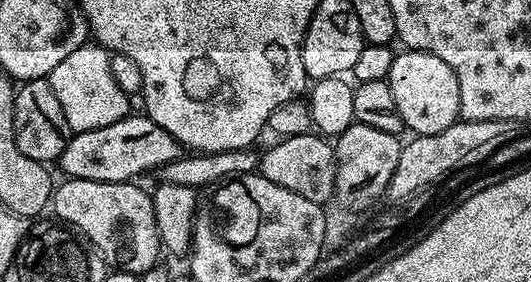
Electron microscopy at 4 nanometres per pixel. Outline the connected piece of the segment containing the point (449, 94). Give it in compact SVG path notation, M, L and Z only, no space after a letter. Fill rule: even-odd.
M403 49L398 52L386 77L387 84L393 95L393 101L397 103L397 113L403 118L403 126L415 135L428 135L429 133L441 133L443 129L449 129L459 119L459 90L457 89L457 77L441 57L433 57L433 53L424 51L412 51Z

